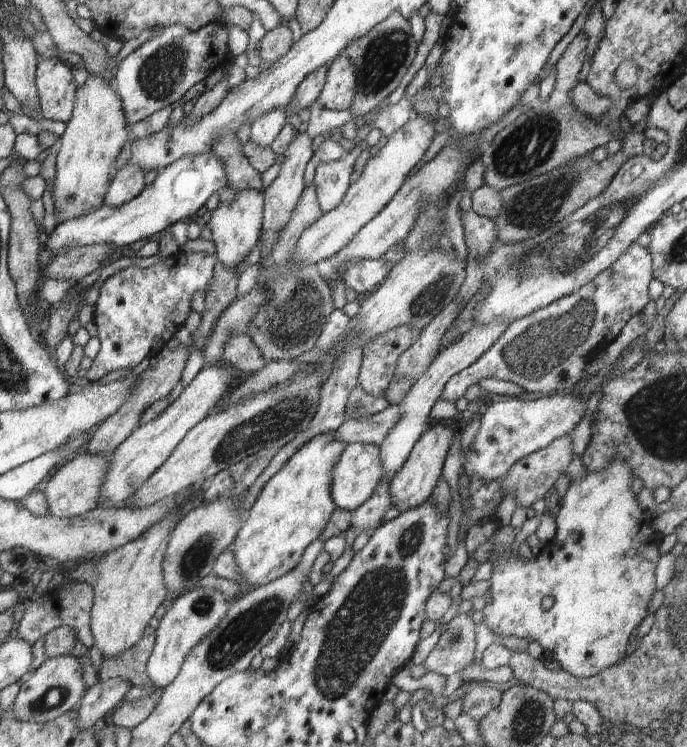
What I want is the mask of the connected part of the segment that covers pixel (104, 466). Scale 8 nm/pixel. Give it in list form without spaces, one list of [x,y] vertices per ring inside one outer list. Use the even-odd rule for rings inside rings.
[[[82,450],[57,468],[58,470],[46,482],[46,488],[43,491],[50,515],[61,519],[74,518],[98,508],[102,482],[106,480],[110,460],[112,460],[110,454],[100,456],[100,454],[88,454],[87,451]]]

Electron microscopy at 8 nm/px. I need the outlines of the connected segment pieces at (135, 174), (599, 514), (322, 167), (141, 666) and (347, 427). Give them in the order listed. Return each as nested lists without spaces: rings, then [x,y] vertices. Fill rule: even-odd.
[[[124,164],[114,172],[104,203],[118,207],[134,200],[145,188],[144,170],[136,164]]]
[[[620,458],[620,460],[612,460],[608,464],[608,468],[604,468],[602,472],[586,472],[586,475],[579,479],[571,480],[570,486],[566,491],[566,494],[561,500],[561,507],[556,515],[555,521],[557,531],[554,538],[545,545],[542,546],[538,556],[532,557],[532,560],[526,560],[522,558],[520,554],[510,554],[511,543],[516,538],[517,530],[512,525],[504,525],[498,527],[493,534],[494,542],[494,555],[496,562],[492,566],[492,576],[489,579],[491,587],[488,594],[492,597],[492,603],[486,605],[482,610],[477,613],[476,617],[479,623],[486,624],[494,633],[495,639],[499,642],[500,638],[504,636],[516,636],[518,638],[529,638],[530,642],[538,642],[541,646],[548,646],[547,657],[549,659],[559,662],[562,670],[569,672],[572,676],[578,678],[588,678],[602,672],[606,668],[618,664],[624,656],[626,656],[626,650],[629,648],[629,644],[632,642],[632,638],[635,636],[636,628],[638,628],[640,622],[648,616],[648,606],[652,600],[654,592],[657,591],[657,586],[654,585],[654,568],[656,568],[656,562],[660,557],[660,552],[656,548],[654,542],[648,542],[647,535],[651,532],[653,522],[645,522],[648,517],[644,518],[644,511],[638,506],[638,498],[632,489],[632,478],[634,478],[628,464]],[[550,596],[554,598],[554,603],[549,610],[542,608],[542,600]]]
[[[362,141],[343,158],[318,164],[312,183],[316,188],[316,198],[323,213],[340,206],[343,196],[355,179],[354,164],[358,156],[369,147],[370,143]]]
[[[146,626],[140,642],[136,642],[132,648],[128,648],[122,654],[116,654],[114,658],[104,658],[98,670],[98,678],[105,681],[113,678],[122,678],[130,686],[138,688],[150,688],[152,680],[146,674],[148,659],[153,651],[156,631]]]
[[[389,404],[385,410],[367,418],[347,419],[336,430],[335,439],[348,443],[383,443],[388,431],[400,420],[397,404]]]

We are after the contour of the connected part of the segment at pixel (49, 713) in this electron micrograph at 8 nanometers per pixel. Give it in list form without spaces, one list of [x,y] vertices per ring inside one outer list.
[[[70,655],[46,659],[30,677],[24,680],[15,698],[14,714],[22,722],[45,723],[66,714],[82,696],[86,686],[78,657]]]

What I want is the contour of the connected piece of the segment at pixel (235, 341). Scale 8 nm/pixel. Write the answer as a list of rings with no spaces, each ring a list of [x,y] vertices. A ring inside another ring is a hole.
[[[232,334],[224,344],[222,356],[226,363],[240,374],[252,375],[260,372],[267,364],[260,350],[245,334]]]

